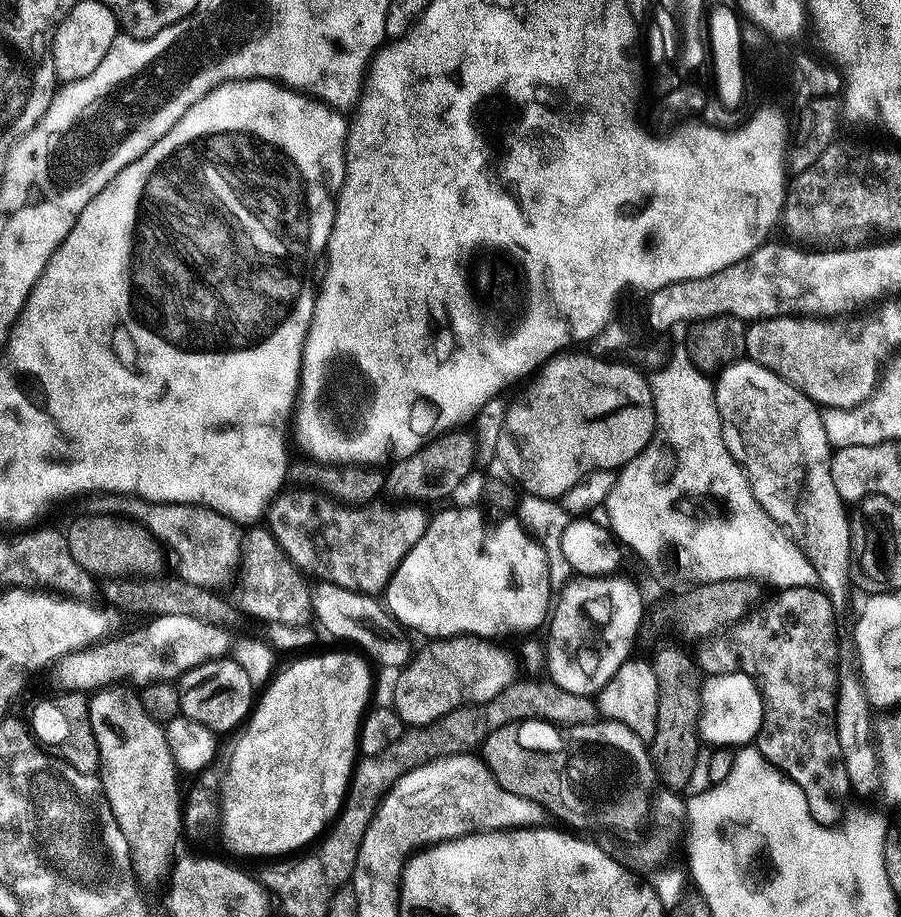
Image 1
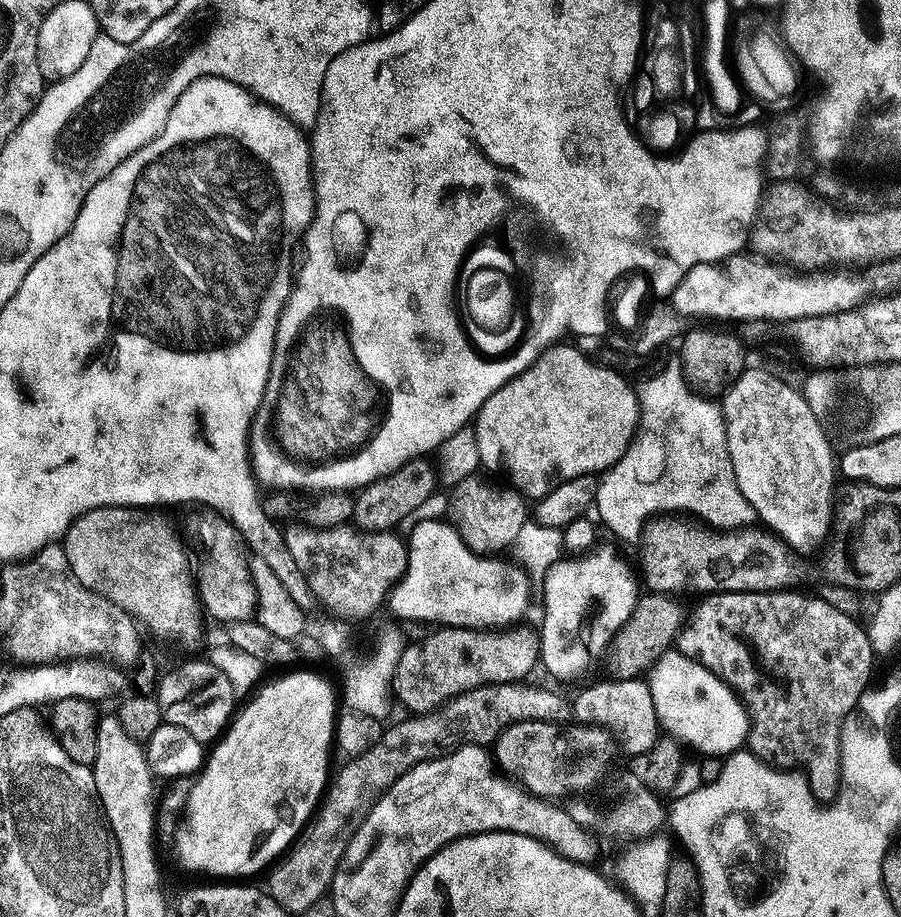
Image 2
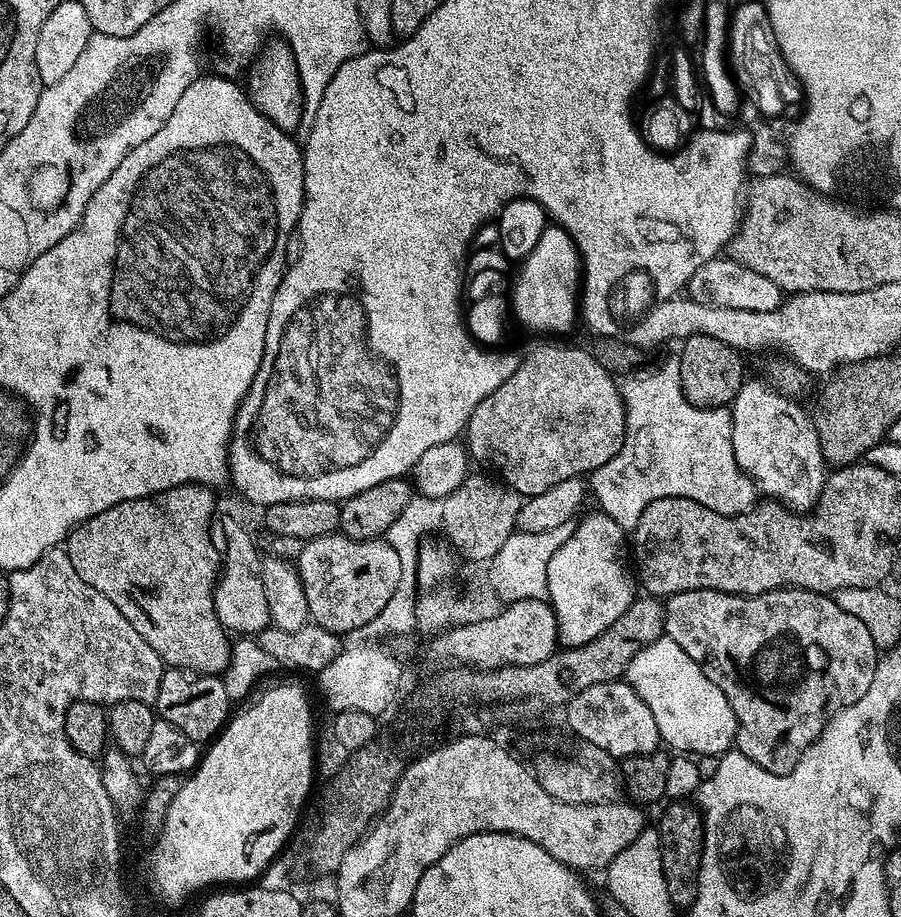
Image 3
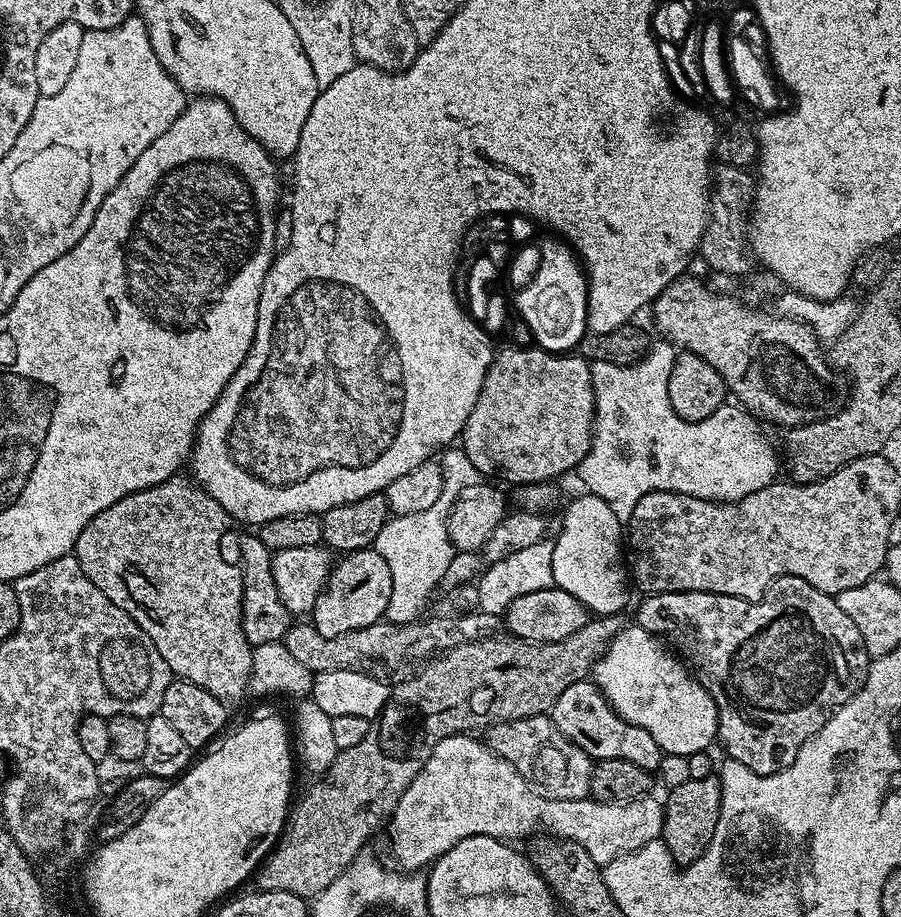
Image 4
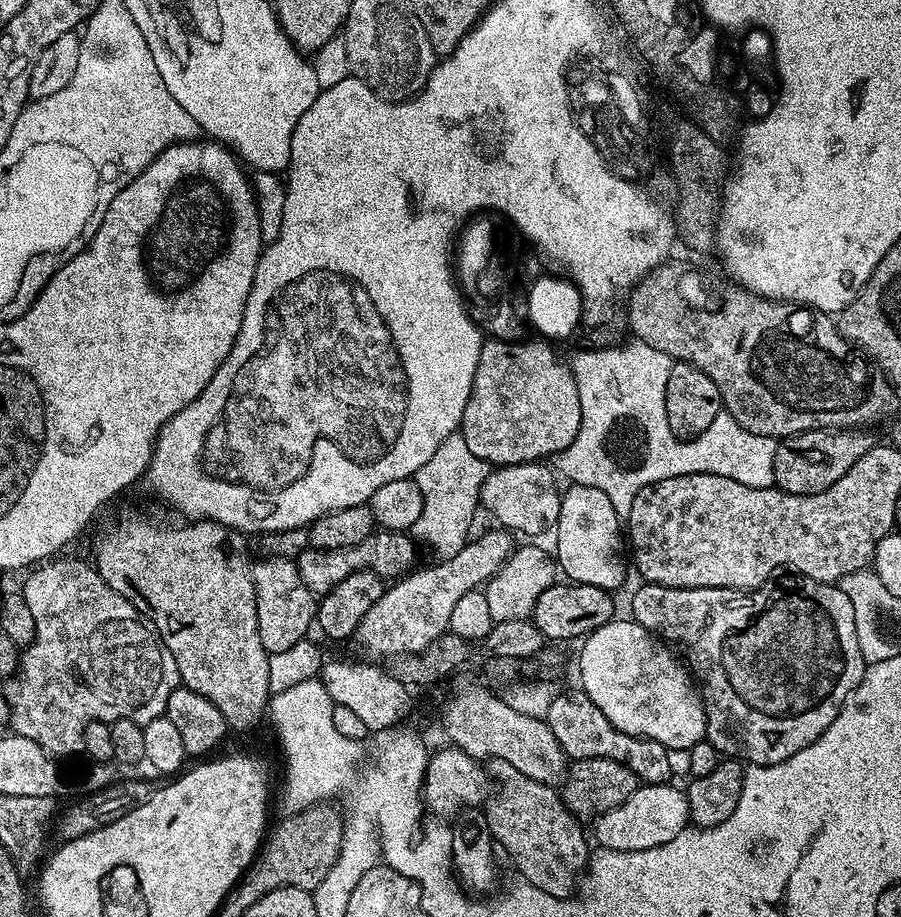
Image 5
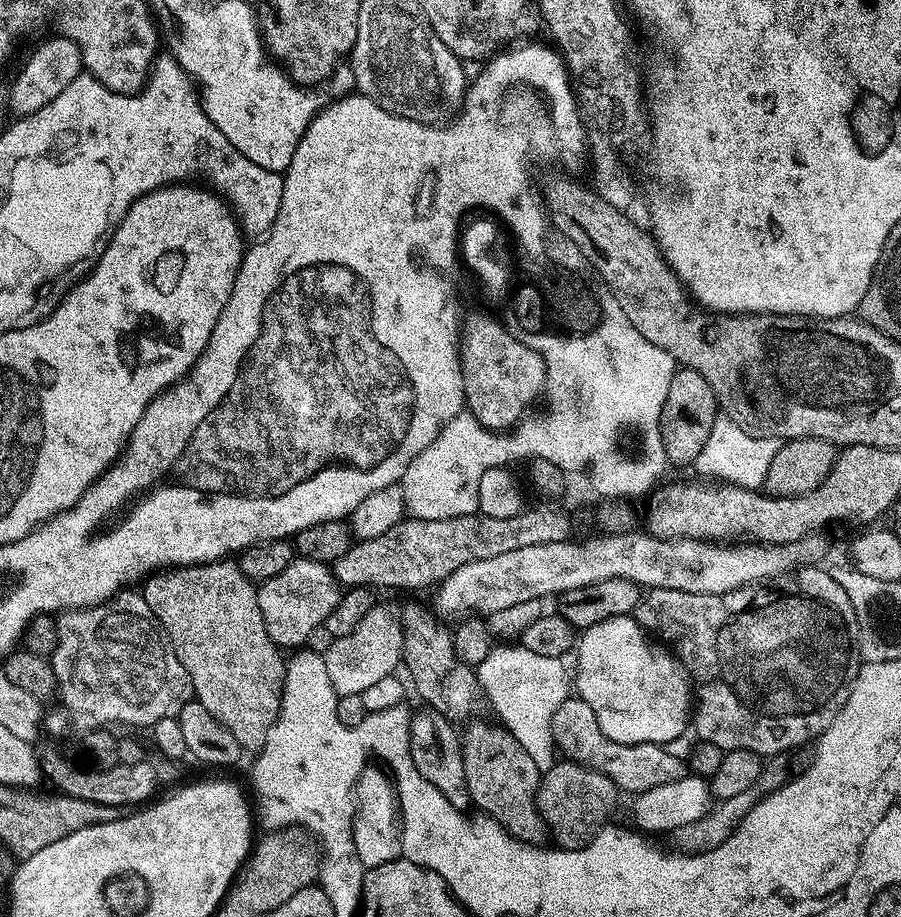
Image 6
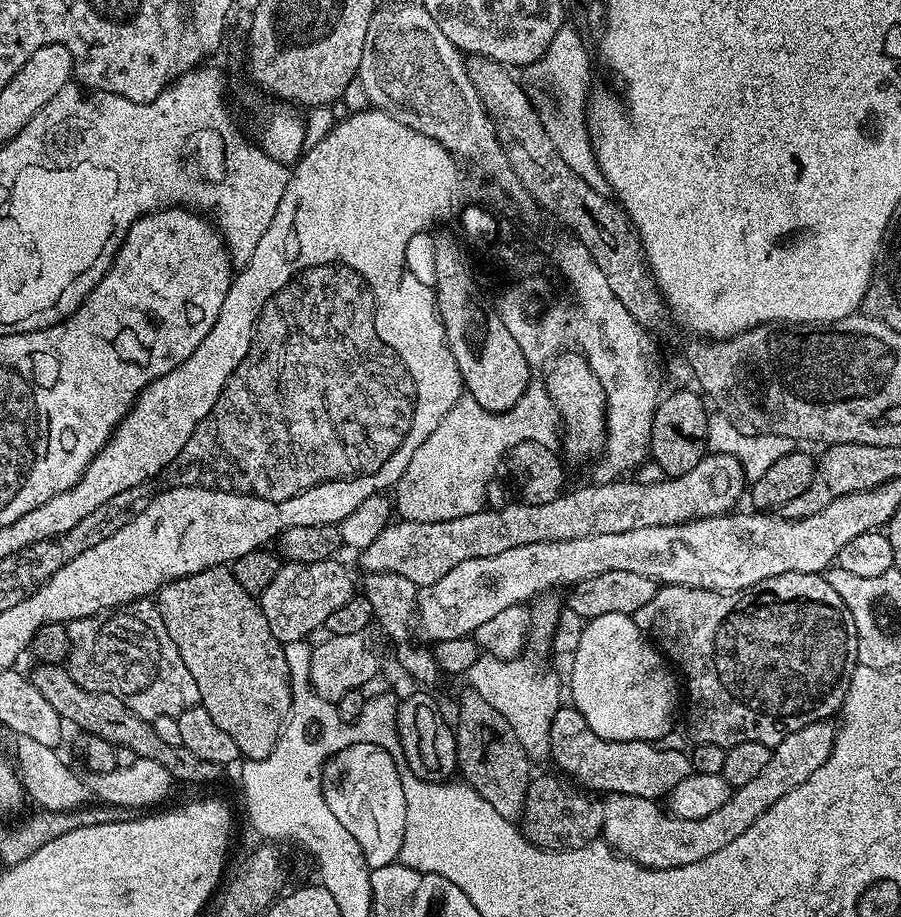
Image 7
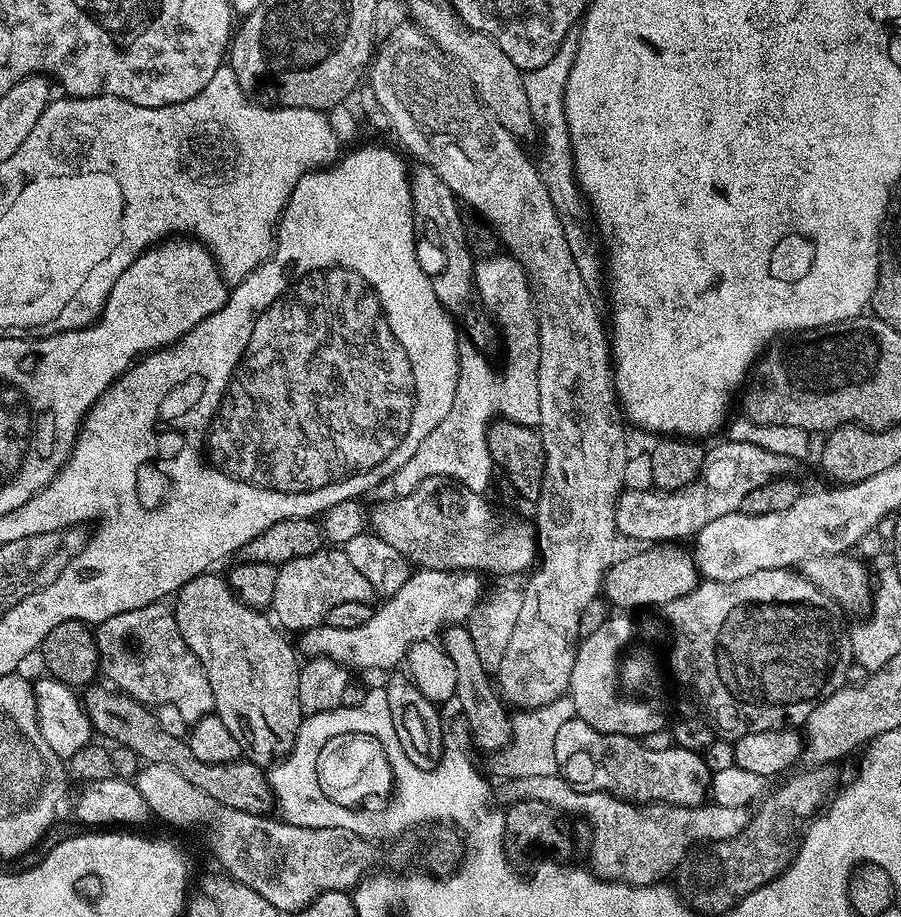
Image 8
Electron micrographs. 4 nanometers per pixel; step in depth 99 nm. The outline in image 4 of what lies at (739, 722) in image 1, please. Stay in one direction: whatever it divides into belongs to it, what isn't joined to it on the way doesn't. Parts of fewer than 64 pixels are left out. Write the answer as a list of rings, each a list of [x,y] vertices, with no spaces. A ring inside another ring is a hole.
[[[621,627],[596,661],[594,682],[600,692],[619,716],[634,726],[642,726],[658,742],[661,752],[688,757],[695,752],[709,751],[711,744],[718,740],[714,698],[700,685],[689,665],[669,651],[665,641],[642,627],[631,627]]]

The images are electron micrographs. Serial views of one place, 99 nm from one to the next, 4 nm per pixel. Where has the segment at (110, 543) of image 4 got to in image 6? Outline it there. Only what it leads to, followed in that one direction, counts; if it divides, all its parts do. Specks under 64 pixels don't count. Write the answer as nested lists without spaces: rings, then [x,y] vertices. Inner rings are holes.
[[[221,558],[207,564],[172,566],[157,571],[142,588],[142,595],[150,615],[172,645],[178,661],[190,676],[195,699],[199,700],[230,734],[240,743],[245,753],[255,754],[264,747],[266,734],[278,718],[280,699],[283,696],[286,660],[281,649],[266,634],[262,610],[258,610],[257,585],[242,574],[239,563],[232,558]]]

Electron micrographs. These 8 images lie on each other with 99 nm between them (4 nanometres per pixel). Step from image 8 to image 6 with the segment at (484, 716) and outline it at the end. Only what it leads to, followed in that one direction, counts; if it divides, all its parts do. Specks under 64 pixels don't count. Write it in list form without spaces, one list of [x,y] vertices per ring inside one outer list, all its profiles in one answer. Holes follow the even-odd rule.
[[[488,730],[464,736],[461,745],[463,769],[466,775],[467,797],[515,840],[540,846],[546,840],[546,825],[536,805],[542,770],[524,751],[513,736],[505,730],[494,736]]]

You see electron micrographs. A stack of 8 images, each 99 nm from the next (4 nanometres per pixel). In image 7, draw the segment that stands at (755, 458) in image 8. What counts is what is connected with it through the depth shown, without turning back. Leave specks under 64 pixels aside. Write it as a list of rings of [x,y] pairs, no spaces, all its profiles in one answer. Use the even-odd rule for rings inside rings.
[[[713,451],[705,454],[702,462],[690,470],[690,474],[660,478],[657,484],[639,484],[636,478],[612,478],[608,484],[588,484],[577,492],[565,491],[554,502],[546,506],[534,506],[523,502],[508,502],[503,507],[493,508],[466,518],[450,518],[442,522],[414,522],[397,519],[388,523],[378,534],[378,538],[358,552],[360,564],[368,574],[392,572],[402,578],[410,578],[418,586],[438,582],[438,578],[450,574],[458,562],[470,562],[470,558],[490,558],[494,554],[503,554],[505,550],[514,550],[514,546],[526,546],[543,540],[573,540],[579,536],[594,534],[626,534],[626,530],[642,530],[646,526],[670,526],[671,524],[688,524],[691,520],[701,520],[711,516],[723,516],[737,507],[740,496],[746,492],[744,467],[736,456]]]

